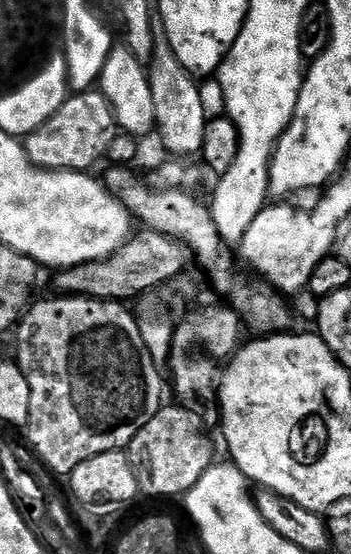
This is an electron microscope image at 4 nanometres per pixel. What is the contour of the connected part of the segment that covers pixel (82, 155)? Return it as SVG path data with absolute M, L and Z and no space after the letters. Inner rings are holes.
M99 91L74 92L36 131L24 138L25 153L40 169L92 170L97 160L104 158L111 147L111 139L118 135L117 120L111 103Z

